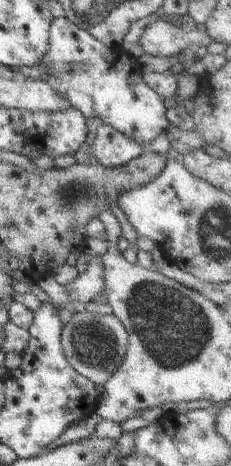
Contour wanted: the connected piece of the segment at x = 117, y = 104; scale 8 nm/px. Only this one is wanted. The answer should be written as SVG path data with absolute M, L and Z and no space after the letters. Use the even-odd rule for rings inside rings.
M66 17L53 18L49 30L49 51L42 57L38 64L40 68L51 70L50 64L53 64L54 70L51 71L51 79L59 72L65 72L69 64L85 64L88 66L88 74L94 78L94 92L98 96L92 96L94 100L94 114L101 118L104 125L110 125L121 133L128 135L134 142L137 142L142 148L147 148L155 135L164 131L170 124L166 117L166 108L164 107L165 98L154 90L150 89L142 79L142 66L132 55L124 53L122 46L109 47L102 44L97 38L94 38L89 32L82 30Z

